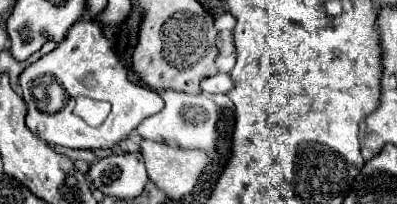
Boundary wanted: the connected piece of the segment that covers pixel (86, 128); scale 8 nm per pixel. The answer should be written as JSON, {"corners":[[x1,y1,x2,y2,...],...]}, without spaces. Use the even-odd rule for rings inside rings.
{"corners":[[94,21,74,23,52,53,32,63,24,71,24,75,20,75,20,87,22,97,28,105,26,125,30,127,30,131,50,145,62,145,70,149,114,147,116,143,126,139,130,131,136,129,146,117,156,115,164,105,162,97,156,91,138,87,128,79,126,67,118,59,112,41,104,37,102,27],[72,109,84,121,76,121]]}

